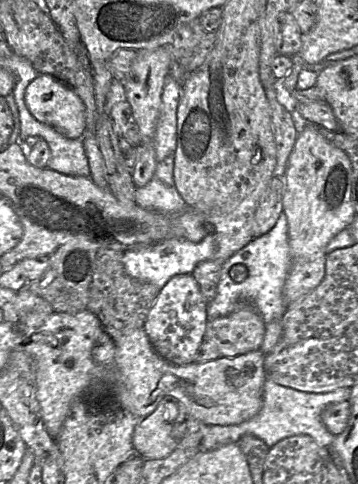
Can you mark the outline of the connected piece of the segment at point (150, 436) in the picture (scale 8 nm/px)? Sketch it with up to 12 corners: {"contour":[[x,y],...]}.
{"contour":[[164,397],[140,418],[132,435],[135,454],[143,459],[169,455],[179,442],[175,426],[186,422],[184,405],[164,420]]}

